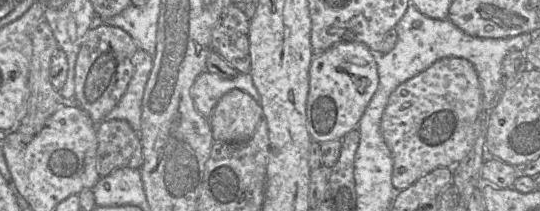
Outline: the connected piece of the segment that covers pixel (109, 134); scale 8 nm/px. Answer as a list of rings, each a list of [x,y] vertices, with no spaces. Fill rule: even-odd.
[[[104,119],[97,124],[97,143],[97,172],[100,178],[119,168],[141,168],[140,133],[126,120]]]

